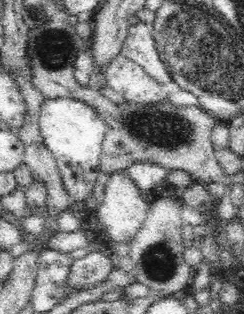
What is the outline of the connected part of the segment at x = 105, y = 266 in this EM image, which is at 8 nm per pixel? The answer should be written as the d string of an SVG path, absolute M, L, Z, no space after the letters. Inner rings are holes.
M90 252L86 256L76 259L68 274L70 293L80 289L89 289L99 282L106 281L112 270L113 262L102 252Z

